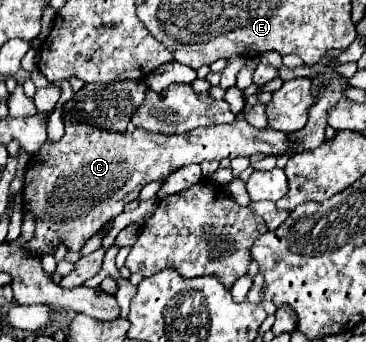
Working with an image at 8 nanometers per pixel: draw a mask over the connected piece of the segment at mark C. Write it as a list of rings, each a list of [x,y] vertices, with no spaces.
[[[237,117],[229,125],[213,125],[213,127],[197,127],[193,131],[181,133],[181,135],[155,135],[145,129],[135,129],[133,135],[127,133],[111,133],[103,131],[85,123],[79,125],[65,125],[65,135],[57,143],[45,143],[39,153],[35,153],[29,159],[29,169],[25,175],[25,187],[23,187],[23,213],[33,213],[37,217],[37,229],[35,237],[27,243],[27,249],[45,255],[49,249],[55,249],[59,241],[67,245],[71,251],[79,251],[83,243],[93,237],[109,219],[115,219],[123,207],[129,201],[135,201],[143,185],[151,181],[167,179],[173,171],[177,171],[183,165],[189,163],[201,163],[201,161],[219,161],[223,157],[251,157],[253,153],[263,155],[281,155],[281,153],[295,153],[295,143],[291,141],[291,135],[279,133],[271,127],[255,129],[253,125],[247,125],[245,119]]]

